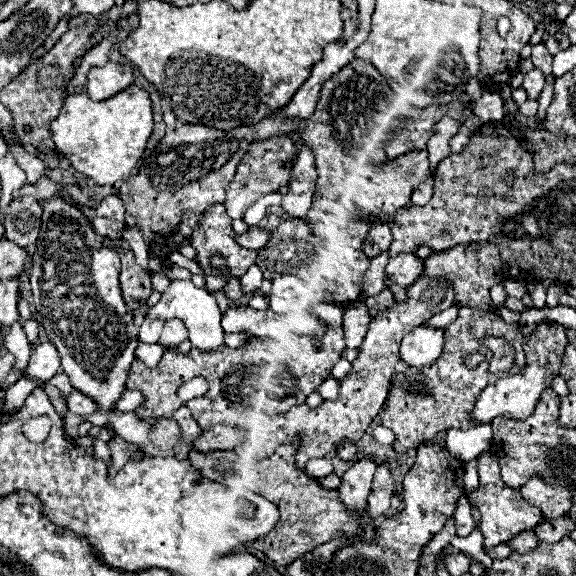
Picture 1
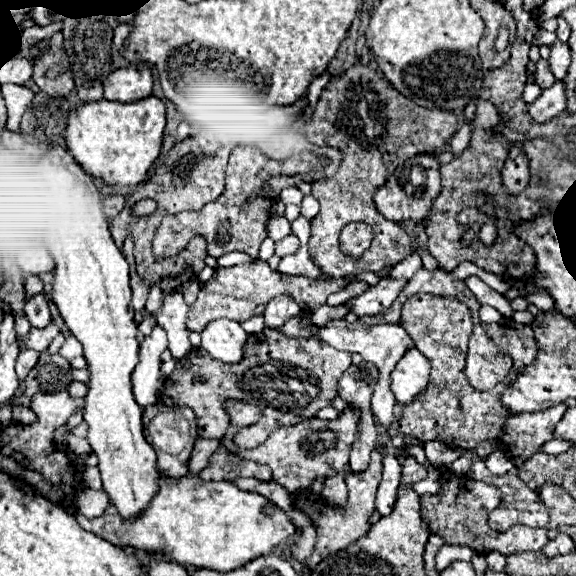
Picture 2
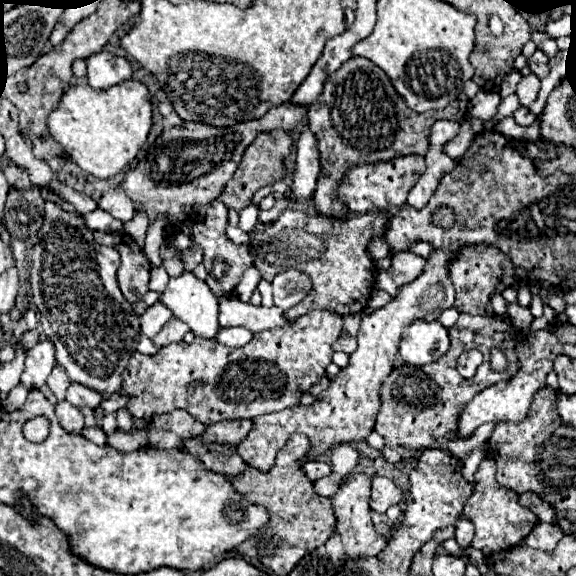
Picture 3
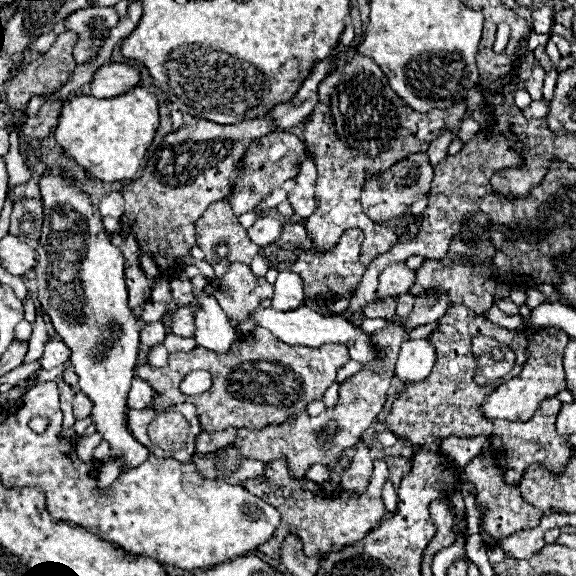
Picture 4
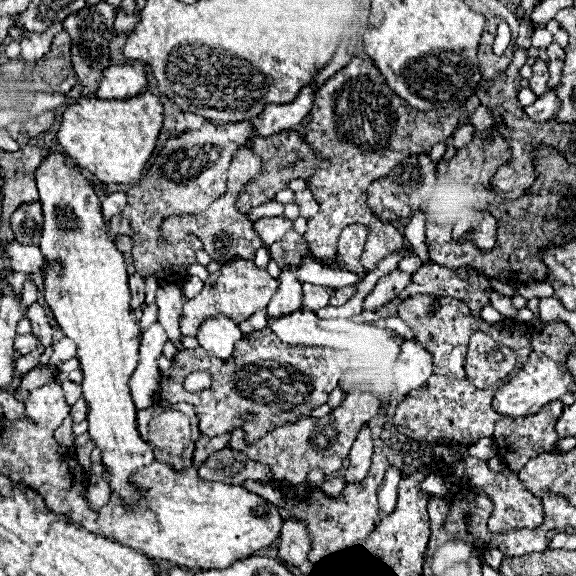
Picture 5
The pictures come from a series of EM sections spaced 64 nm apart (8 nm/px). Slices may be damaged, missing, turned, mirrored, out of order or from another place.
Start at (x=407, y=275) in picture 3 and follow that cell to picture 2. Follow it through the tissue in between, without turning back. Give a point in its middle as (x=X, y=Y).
(x=378, y=298)

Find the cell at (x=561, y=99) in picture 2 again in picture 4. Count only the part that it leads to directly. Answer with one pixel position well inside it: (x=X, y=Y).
(x=538, y=110)

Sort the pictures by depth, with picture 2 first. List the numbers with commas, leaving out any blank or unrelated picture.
2, 5, 4, 1, 3

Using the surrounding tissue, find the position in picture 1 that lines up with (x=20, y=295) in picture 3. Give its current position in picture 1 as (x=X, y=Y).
(x=18, y=299)

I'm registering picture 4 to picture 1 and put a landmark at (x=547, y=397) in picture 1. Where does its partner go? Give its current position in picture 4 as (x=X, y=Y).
(x=545, y=401)

